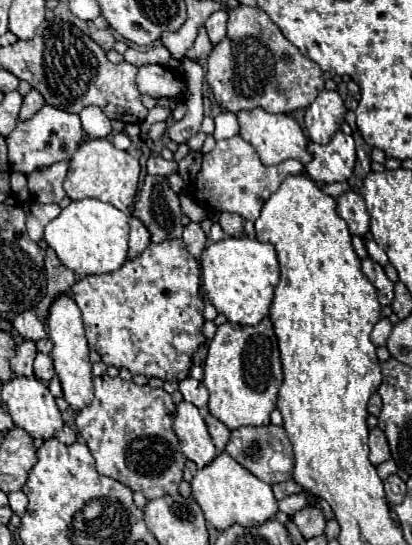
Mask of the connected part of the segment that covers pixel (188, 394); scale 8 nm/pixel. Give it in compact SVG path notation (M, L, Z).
M188 376L186 380L182 380L178 384L178 390L182 392L184 400L190 402L190 404L194 404L196 408L200 408L200 410L208 408L208 390L206 390L206 386L202 382L198 382L198 380L194 380L194 378Z

